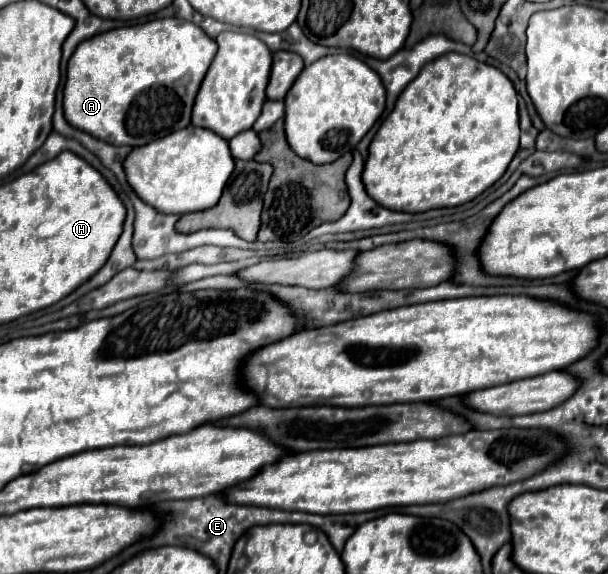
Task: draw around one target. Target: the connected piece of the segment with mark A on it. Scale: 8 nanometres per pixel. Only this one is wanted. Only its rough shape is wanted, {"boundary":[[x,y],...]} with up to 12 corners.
{"boundary":[[157,18],[83,40],[65,120],[115,146],[191,124],[217,44]]}

